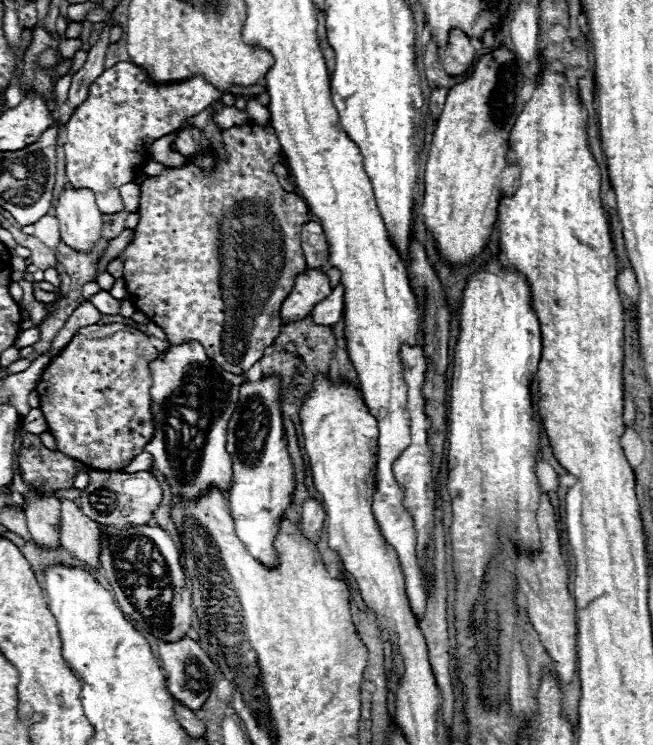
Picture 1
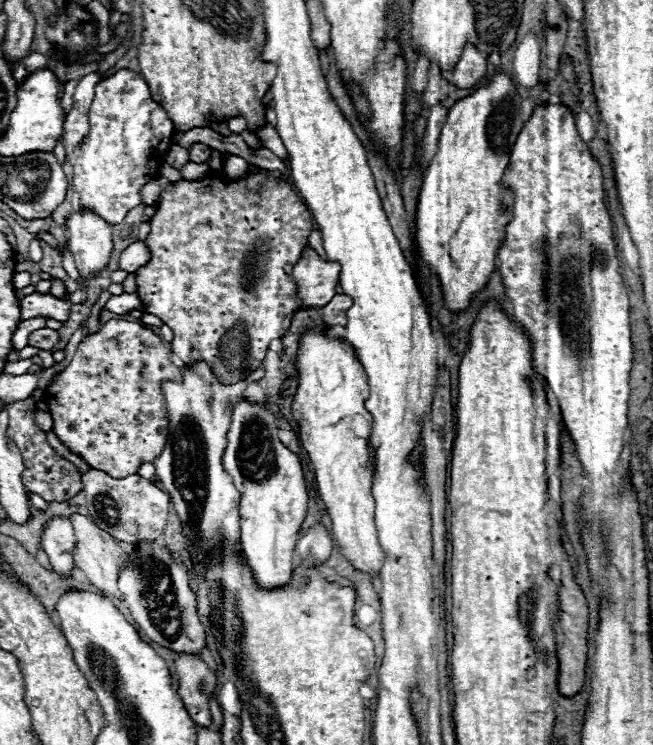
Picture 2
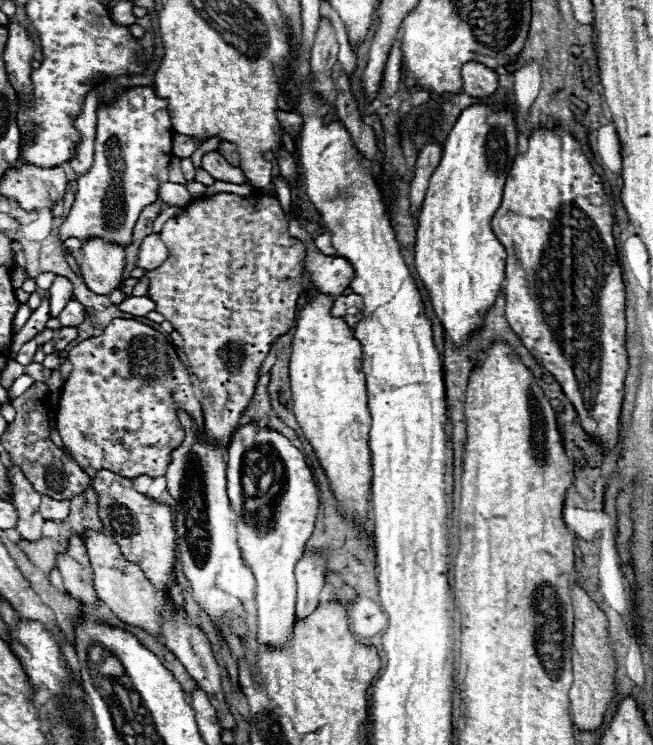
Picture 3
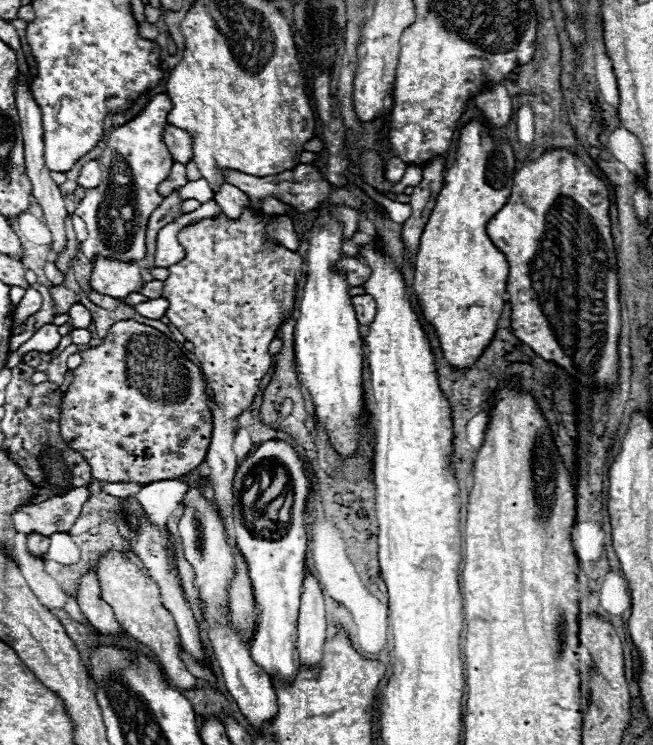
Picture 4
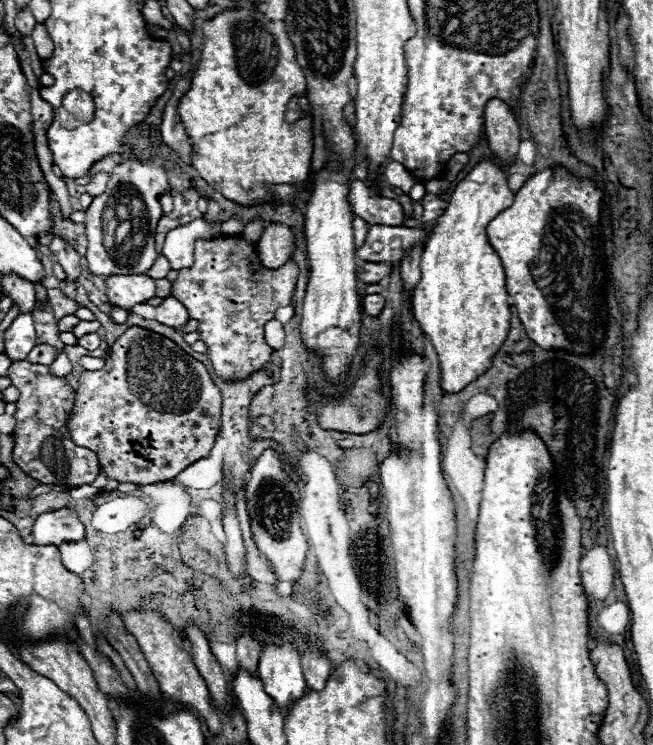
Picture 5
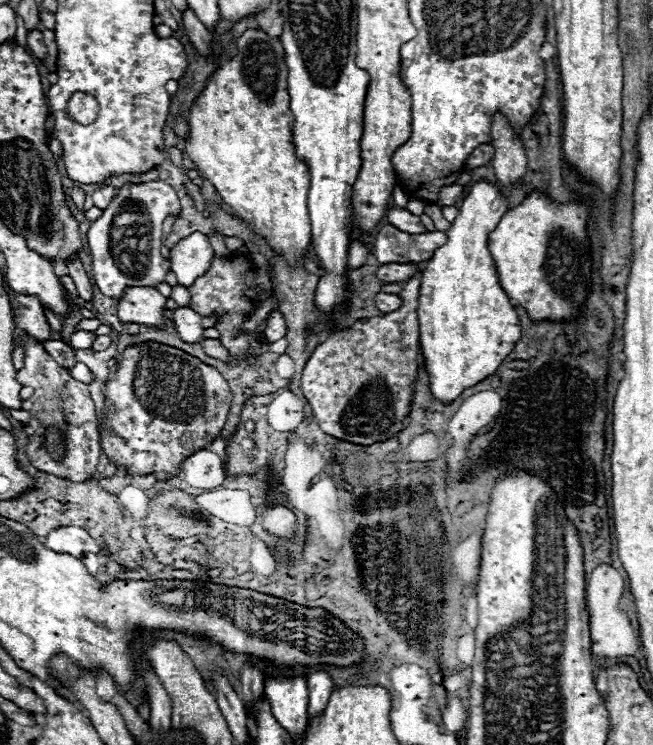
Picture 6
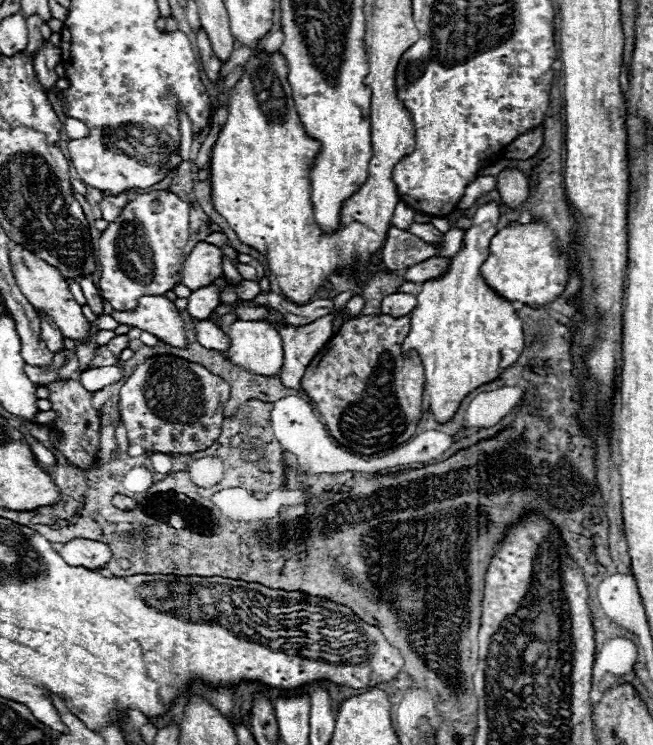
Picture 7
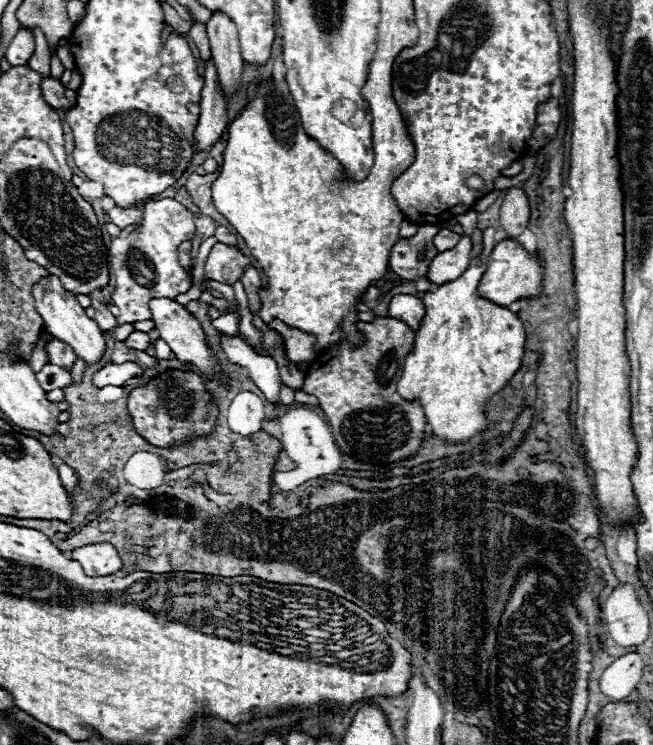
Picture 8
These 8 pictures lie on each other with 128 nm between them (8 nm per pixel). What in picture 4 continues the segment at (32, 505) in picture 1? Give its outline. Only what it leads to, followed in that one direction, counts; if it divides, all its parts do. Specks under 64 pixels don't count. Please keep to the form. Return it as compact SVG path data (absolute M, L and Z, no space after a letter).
M90 572L88 576L84 576L80 580L78 604L80 604L80 610L84 612L84 616L90 620L90 624L98 632L110 634L110 636L120 636L124 632L124 628L114 618L112 608L102 600L100 586L98 586L98 580L96 580L94 572Z

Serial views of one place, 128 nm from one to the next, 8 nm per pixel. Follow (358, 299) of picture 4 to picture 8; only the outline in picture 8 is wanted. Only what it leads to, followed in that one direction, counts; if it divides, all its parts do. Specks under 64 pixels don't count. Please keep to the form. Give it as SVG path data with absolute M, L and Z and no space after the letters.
M398 294L398 296L394 296L392 302L390 302L390 312L388 312L388 316L406 322L414 332L420 328L420 322L422 322L424 314L426 314L426 308L424 308L422 300L416 298L416 296Z

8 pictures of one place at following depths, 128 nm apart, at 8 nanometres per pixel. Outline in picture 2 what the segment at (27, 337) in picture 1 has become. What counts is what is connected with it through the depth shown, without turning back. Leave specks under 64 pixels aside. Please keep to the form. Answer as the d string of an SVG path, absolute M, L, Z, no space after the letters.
M50 328L34 330L34 332L30 334L30 340L28 340L30 346L42 348L42 350L52 350L56 342L60 342L60 334L58 334L56 330L50 330Z

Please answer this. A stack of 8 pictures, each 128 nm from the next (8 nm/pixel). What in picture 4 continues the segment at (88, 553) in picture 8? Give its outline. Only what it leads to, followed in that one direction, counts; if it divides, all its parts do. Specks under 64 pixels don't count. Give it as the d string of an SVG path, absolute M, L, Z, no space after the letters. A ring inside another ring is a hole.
M134 482L106 483L102 487L102 491L116 498L126 498L126 496L136 494L140 488L142 488L142 486L140 486L140 484L134 484ZM86 486L70 490L66 496L48 498L34 506L24 506L14 514L14 526L22 534L38 532L52 536L56 532L70 532L80 516L82 504L88 500L90 490Z

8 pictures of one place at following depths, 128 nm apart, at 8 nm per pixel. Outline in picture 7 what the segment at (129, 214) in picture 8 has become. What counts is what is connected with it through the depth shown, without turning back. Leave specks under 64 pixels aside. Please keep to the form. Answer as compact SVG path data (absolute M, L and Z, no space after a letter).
M118 194L118 196L106 196L102 198L100 202L100 208L102 208L102 216L106 222L116 222L116 218L120 216L122 208L126 206L128 202L128 194Z

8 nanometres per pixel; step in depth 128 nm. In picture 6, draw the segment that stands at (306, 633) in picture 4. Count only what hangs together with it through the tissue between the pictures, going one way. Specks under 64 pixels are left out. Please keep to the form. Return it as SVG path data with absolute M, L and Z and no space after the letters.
M312 672L308 676L308 692L310 692L308 714L310 714L310 718L320 716L324 712L332 690L334 690L334 684L326 672Z

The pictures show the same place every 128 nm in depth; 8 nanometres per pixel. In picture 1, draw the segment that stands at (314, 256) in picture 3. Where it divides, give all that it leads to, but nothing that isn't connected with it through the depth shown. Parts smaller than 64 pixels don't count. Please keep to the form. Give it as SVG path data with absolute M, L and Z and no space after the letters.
M308 268L304 270L304 274L296 276L296 286L284 300L280 314L286 322L296 322L296 318L308 316L312 312L312 306L324 300L330 292L332 286L326 272L322 268Z

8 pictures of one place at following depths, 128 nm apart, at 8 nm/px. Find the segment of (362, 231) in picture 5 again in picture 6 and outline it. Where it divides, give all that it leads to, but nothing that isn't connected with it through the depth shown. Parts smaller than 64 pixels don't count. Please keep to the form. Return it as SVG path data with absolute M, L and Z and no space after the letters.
M354 240L354 242L350 244L350 250L348 250L348 268L350 268L350 270L358 270L360 266L364 266L366 258L368 258L366 246L364 246L362 242Z

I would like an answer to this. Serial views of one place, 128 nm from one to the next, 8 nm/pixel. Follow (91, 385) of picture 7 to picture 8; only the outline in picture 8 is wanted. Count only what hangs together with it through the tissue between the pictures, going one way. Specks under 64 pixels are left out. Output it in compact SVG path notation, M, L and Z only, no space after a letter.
M124 362L124 364L108 364L100 372L94 374L94 384L98 388L104 386L124 386L126 380L138 378L144 374L144 368L138 362Z

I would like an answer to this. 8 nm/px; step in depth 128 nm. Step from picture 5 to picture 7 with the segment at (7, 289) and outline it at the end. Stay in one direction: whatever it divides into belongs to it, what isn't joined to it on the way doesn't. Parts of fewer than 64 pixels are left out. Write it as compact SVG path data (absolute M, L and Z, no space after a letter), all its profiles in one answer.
M40 314L40 320L42 320L42 340L48 344L48 348L52 350L52 354L60 352L64 348L64 342L62 342L64 336L60 334L60 330L56 328L56 324L48 316Z

